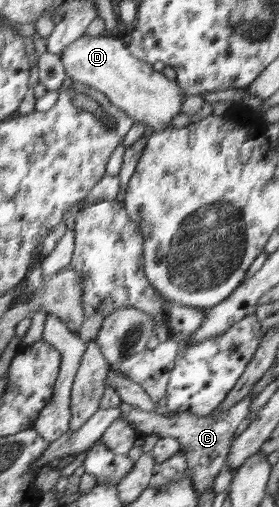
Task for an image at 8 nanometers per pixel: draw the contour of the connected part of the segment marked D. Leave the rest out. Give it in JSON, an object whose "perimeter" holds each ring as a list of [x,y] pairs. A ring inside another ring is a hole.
{"perimeter":[[[86,35],[60,55],[65,77],[69,76],[73,81],[80,81],[105,93],[116,107],[133,118],[133,123],[143,123],[159,132],[167,127],[184,107],[184,93],[177,81],[170,81],[162,72],[154,71],[152,65],[134,57],[127,41],[118,36]]]}

